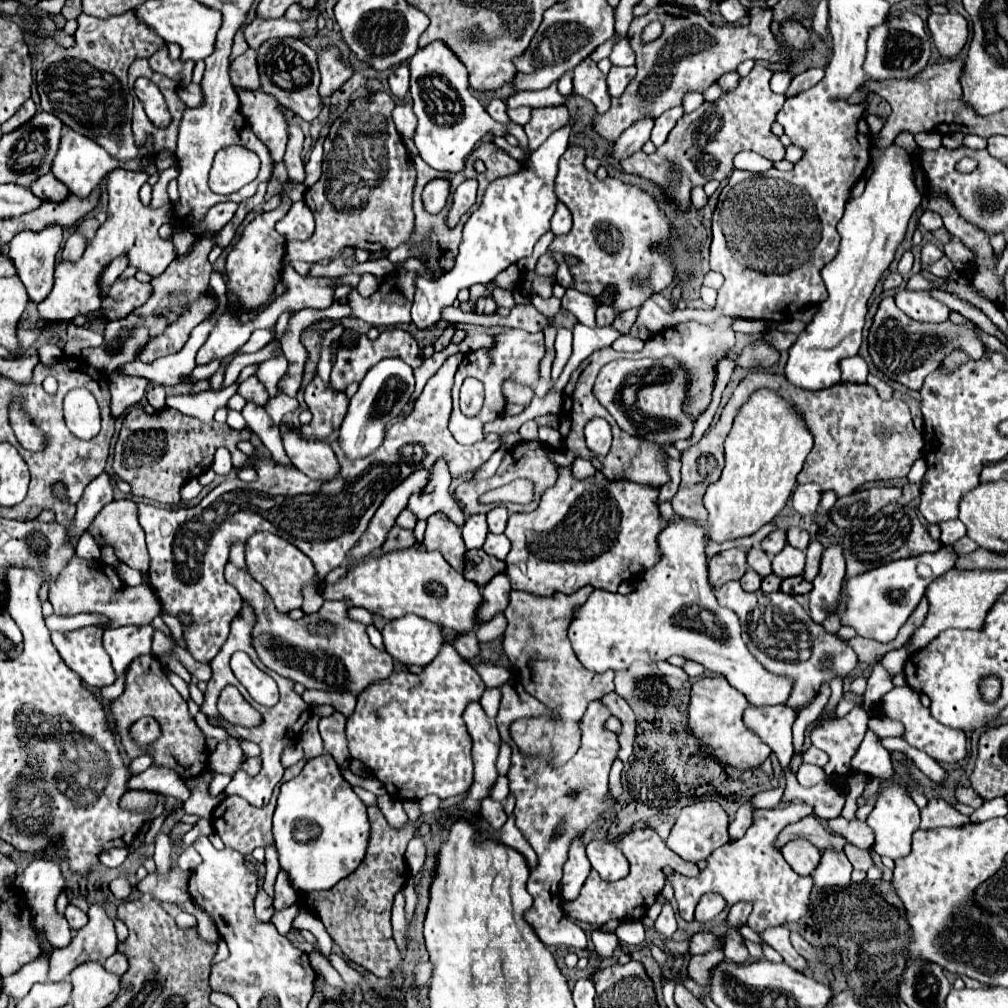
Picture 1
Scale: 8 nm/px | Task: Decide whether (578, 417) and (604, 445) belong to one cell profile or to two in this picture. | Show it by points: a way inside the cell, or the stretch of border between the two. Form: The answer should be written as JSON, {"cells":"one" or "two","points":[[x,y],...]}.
{"cells":"two","points":[[595,455],[586,444],[584,428],[586,427],[586,424],[589,424],[590,420],[593,419],[601,418],[610,421]]}

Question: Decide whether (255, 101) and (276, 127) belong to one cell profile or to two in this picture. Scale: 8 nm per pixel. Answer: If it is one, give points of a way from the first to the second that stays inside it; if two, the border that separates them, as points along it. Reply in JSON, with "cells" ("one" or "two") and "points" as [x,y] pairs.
{"cells":"one","points":[[270,113]]}

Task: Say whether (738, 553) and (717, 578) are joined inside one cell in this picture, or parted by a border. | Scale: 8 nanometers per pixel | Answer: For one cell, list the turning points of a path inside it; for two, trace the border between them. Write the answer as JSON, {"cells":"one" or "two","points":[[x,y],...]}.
{"cells":"one","points":[[722,563]]}

